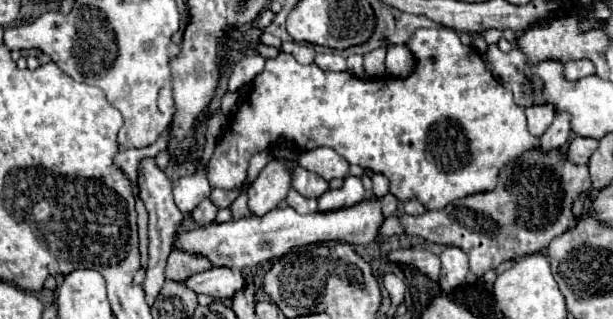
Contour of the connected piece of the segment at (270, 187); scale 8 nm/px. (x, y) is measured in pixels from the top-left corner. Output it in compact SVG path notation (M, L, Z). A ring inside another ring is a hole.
M273 159L253 181L253 185L247 191L249 197L249 211L255 217L261 217L273 209L277 209L279 201L287 197L287 191L291 187L291 175L285 171L285 165L281 159Z

